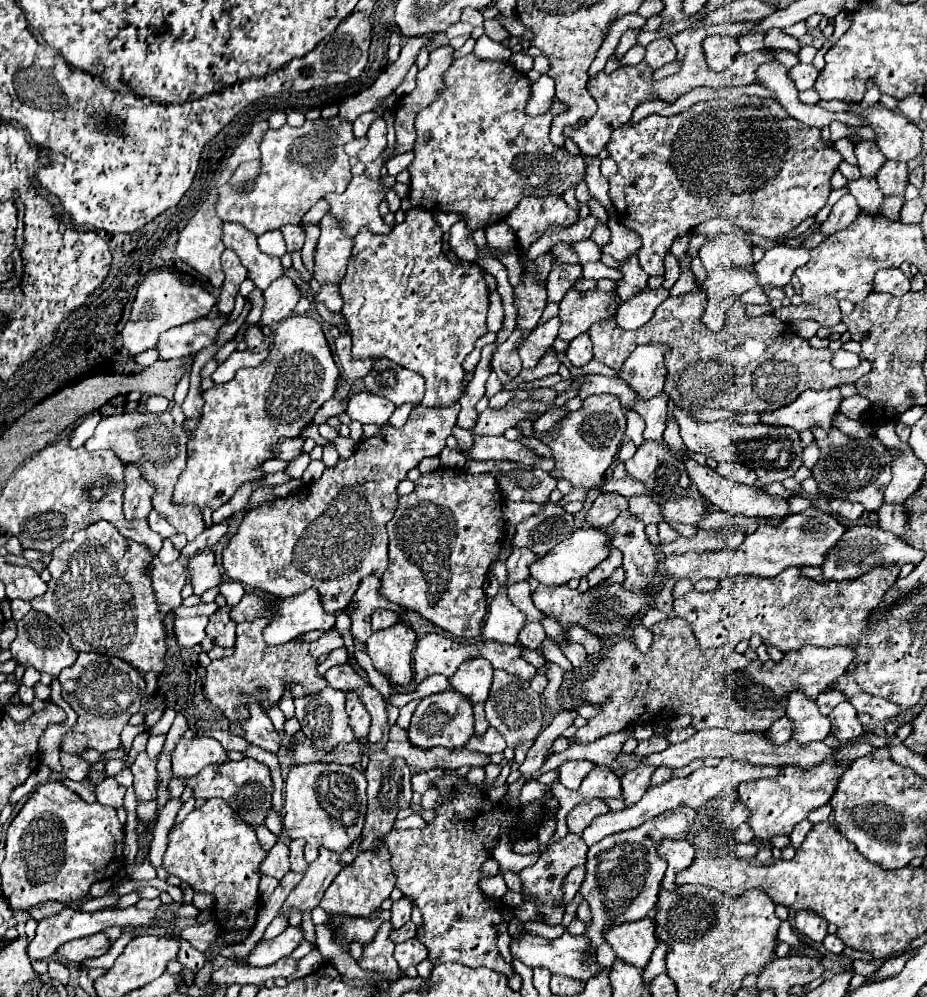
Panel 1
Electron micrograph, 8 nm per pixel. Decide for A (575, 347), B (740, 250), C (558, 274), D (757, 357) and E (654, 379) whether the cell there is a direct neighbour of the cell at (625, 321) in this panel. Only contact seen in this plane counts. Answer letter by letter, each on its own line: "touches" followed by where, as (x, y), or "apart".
A: apart
B: apart
C: apart
D: touches (642, 324)
E: apart

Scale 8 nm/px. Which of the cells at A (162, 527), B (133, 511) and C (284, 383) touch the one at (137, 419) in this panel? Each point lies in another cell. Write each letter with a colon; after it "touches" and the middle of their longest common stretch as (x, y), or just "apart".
A: touches (166, 518)
B: touches (145, 480)
C: touches (179, 475)

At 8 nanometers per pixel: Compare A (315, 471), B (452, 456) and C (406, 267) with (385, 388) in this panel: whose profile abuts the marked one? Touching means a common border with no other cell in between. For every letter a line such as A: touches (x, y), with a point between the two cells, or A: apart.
A: apart
B: apart
C: touches (409, 370)

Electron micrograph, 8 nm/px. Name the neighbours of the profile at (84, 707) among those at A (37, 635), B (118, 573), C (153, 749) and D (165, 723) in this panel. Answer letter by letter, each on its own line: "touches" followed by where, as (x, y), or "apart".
A: touches (69, 666)
B: touches (115, 656)
C: apart
D: apart

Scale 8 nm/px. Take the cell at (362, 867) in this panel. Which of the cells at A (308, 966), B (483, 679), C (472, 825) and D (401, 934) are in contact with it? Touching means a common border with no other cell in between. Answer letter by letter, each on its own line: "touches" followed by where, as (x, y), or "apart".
A: apart
B: apart
C: touches (390, 862)
D: apart

